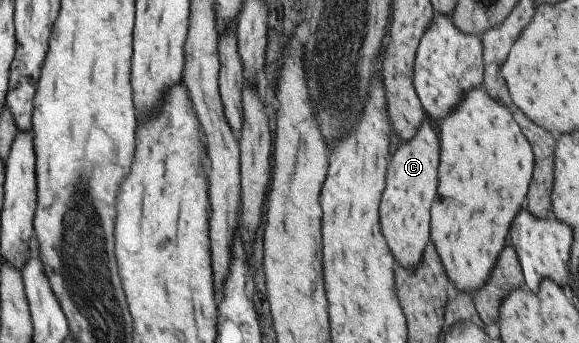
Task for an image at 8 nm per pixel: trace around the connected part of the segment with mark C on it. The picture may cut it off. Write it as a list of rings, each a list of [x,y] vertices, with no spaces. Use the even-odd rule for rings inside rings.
[[[422,123],[412,141],[400,145],[388,162],[384,193],[380,199],[380,231],[394,255],[396,263],[412,269],[420,263],[424,245],[428,243],[428,209],[436,195],[436,167],[438,167],[438,141],[436,133]]]

